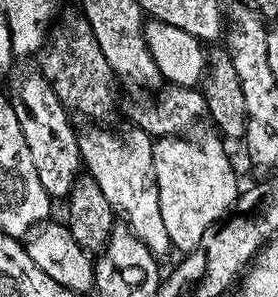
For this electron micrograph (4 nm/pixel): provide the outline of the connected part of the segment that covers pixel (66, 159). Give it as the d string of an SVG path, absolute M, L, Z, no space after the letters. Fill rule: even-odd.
M41 73L23 77L22 84L18 87L16 103L20 129L24 129L24 141L28 141L40 185L44 185L52 197L68 196L74 180L80 174L82 154L78 152L78 131L70 124L67 107L61 103L53 92L52 85Z

